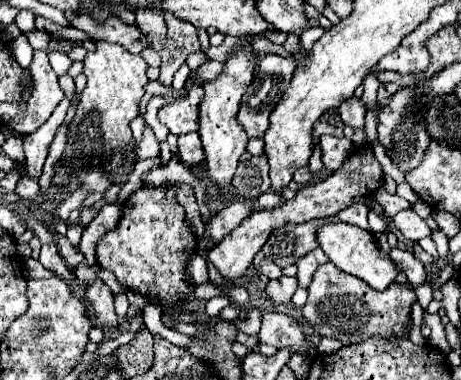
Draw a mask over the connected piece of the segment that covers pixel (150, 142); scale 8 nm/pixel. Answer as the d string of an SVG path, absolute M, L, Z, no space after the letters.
M146 124L143 133L143 139L141 143L138 144L136 149L136 155L138 159L145 160L159 156L159 153L159 142L155 138L155 135L151 128Z

